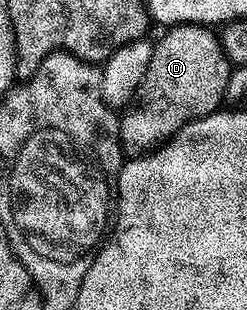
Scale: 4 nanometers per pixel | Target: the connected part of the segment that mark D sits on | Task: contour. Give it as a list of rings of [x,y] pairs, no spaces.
[[[174,24],[161,41],[153,44],[150,64],[147,66],[142,84],[131,103],[120,113],[121,151],[126,157],[144,156],[171,139],[183,126],[192,120],[210,116],[222,107],[227,78],[231,71],[229,60],[221,50],[221,43],[208,27],[199,24]]]

